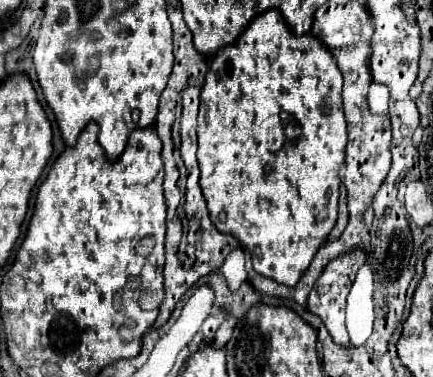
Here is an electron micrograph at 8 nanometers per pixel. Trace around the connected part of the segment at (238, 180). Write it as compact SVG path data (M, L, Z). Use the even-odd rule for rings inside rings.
M268 10L254 18L248 30L238 38L234 46L224 48L218 56L212 58L210 70L206 74L206 82L202 88L202 102L200 102L200 116L198 116L198 164L200 164L200 186L202 194L208 204L210 220L222 234L232 234L242 248L252 254L254 270L266 278L272 278L278 284L294 286L306 268L310 266L314 254L328 238L330 230L336 224L338 216L338 196L340 196L340 168L344 164L344 150L348 142L346 118L344 118L344 104L342 104L342 74L334 62L334 56L322 46L312 34L292 36L290 28L282 20L278 10Z

